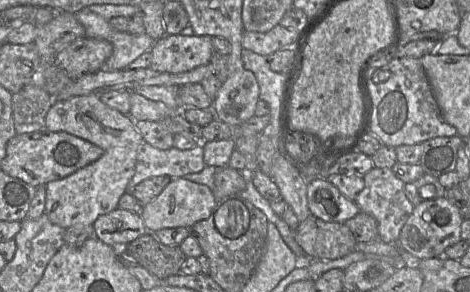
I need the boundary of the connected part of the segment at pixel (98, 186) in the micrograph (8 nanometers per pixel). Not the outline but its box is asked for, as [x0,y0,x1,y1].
[44,95,145,229]

